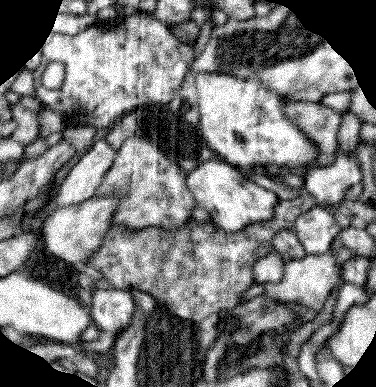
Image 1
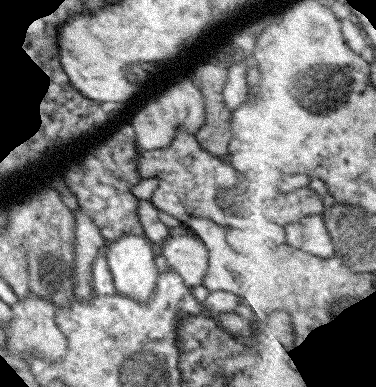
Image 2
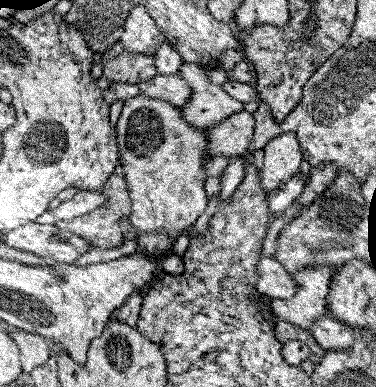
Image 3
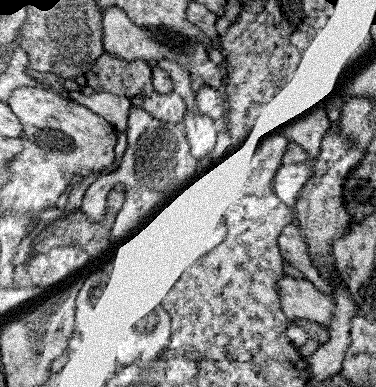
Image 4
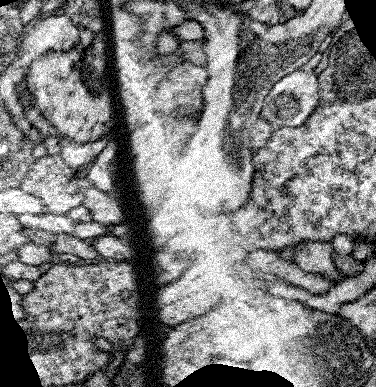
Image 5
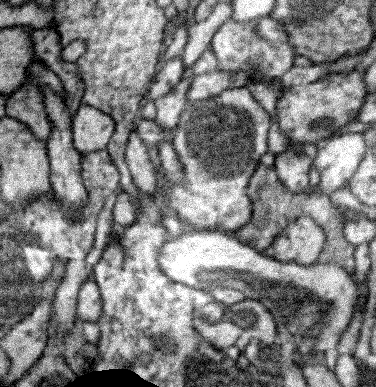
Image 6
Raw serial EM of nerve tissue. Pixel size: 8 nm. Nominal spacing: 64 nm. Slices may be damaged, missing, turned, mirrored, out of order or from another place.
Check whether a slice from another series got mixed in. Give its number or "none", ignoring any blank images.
1

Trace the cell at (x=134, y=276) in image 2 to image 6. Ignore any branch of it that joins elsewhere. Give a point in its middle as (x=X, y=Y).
(x=91, y=129)

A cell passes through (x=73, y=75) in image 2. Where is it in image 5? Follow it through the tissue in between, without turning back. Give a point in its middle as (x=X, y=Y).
(x=293, y=98)

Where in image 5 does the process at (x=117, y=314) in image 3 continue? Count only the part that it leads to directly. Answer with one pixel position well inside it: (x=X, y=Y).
(x=260, y=136)

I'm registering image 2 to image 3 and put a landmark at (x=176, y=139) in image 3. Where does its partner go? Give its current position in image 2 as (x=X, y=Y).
(x=202, y=210)

